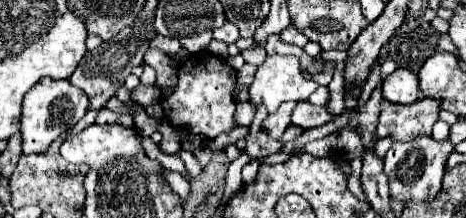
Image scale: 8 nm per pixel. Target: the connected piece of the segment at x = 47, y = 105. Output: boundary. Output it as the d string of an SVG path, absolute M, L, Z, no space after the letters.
M44 77L38 81L24 97L24 107L22 107L22 153L44 153L48 145L66 129L70 129L74 123L78 123L90 109L90 99L88 95L74 87L68 79L56 81L50 77Z

